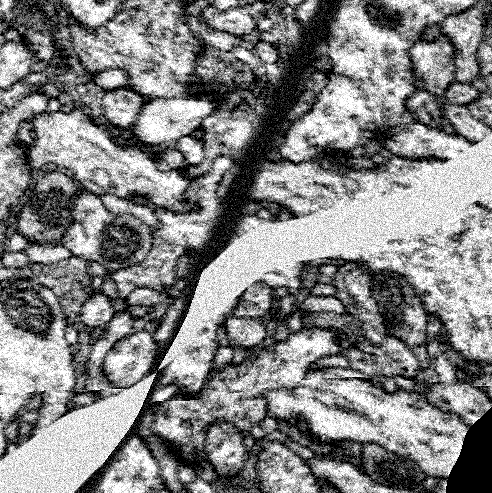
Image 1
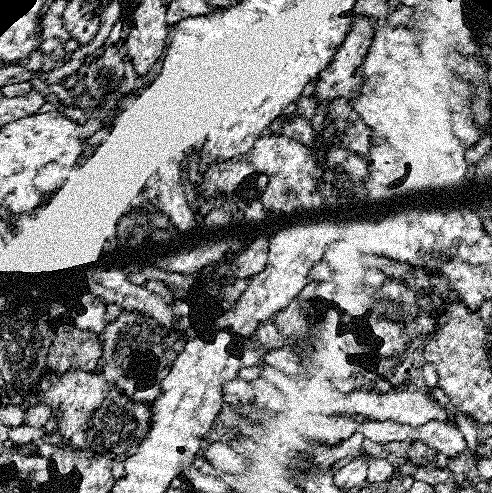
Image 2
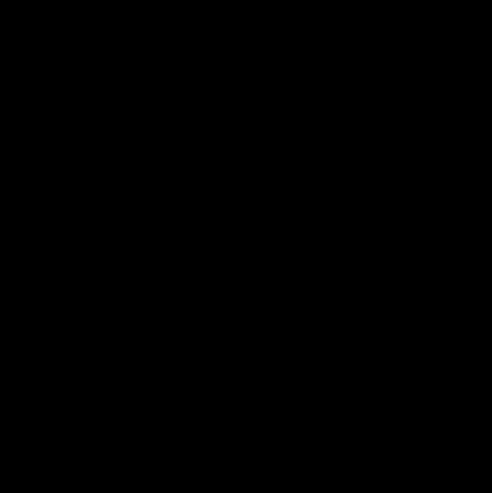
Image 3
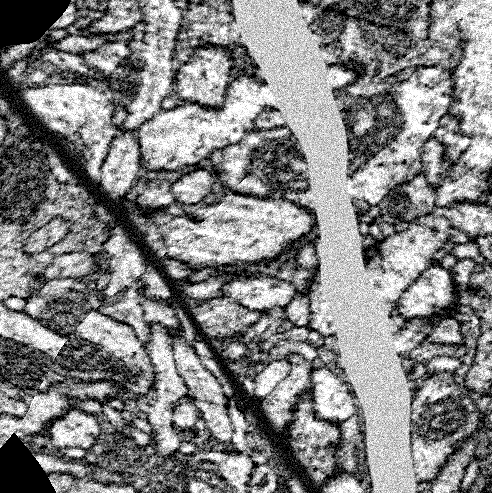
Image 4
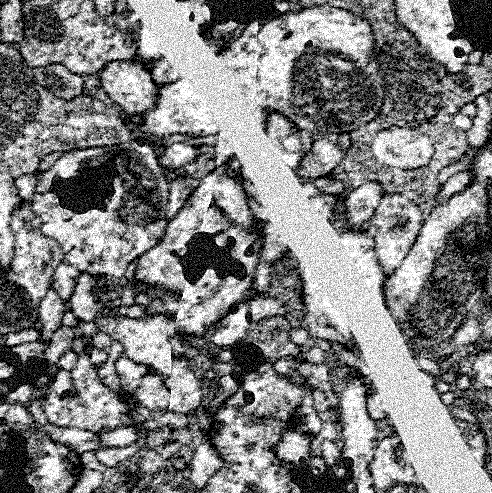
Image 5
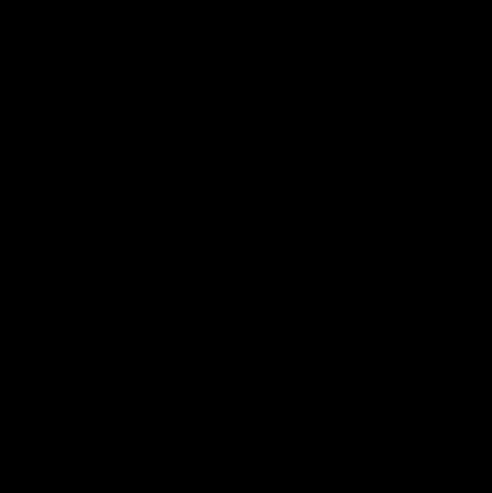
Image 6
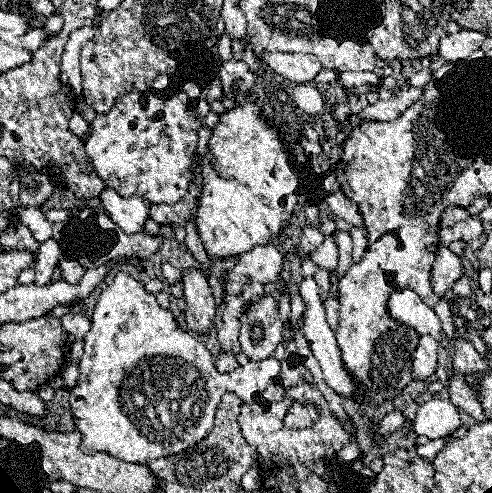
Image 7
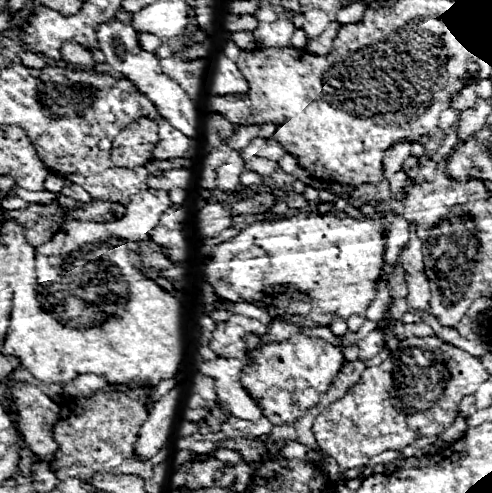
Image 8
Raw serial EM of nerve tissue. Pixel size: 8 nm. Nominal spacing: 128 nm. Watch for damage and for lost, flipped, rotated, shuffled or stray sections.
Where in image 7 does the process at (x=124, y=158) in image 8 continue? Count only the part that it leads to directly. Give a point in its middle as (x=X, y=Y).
(x=300, y=415)

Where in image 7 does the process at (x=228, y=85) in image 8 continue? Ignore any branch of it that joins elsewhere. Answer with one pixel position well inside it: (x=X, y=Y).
(x=404, y=304)

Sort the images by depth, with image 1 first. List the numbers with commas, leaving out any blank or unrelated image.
1, 2, 4, 5, 7, 8

